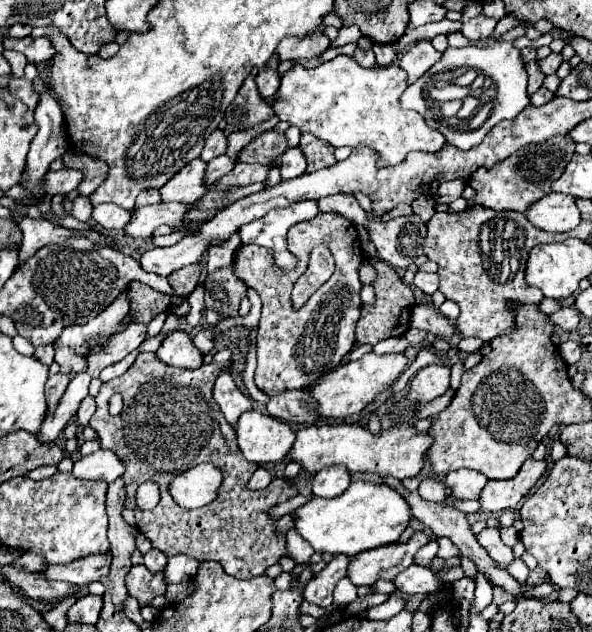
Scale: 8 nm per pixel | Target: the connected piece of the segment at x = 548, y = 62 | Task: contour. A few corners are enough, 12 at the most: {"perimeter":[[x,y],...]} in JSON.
{"perimeter":[[551,53],[539,61],[545,75],[553,75],[563,63],[563,57]]}

